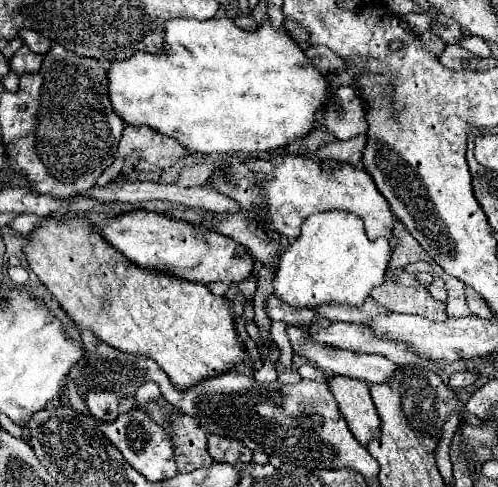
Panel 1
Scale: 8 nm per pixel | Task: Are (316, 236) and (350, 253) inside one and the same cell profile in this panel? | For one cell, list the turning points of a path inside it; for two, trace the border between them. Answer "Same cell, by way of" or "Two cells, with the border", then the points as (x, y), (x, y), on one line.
Same cell, by way of (350, 254)

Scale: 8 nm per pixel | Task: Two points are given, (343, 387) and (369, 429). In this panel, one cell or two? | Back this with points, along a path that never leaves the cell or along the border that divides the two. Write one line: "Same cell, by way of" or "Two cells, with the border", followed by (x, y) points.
Same cell, by way of (348, 410)

